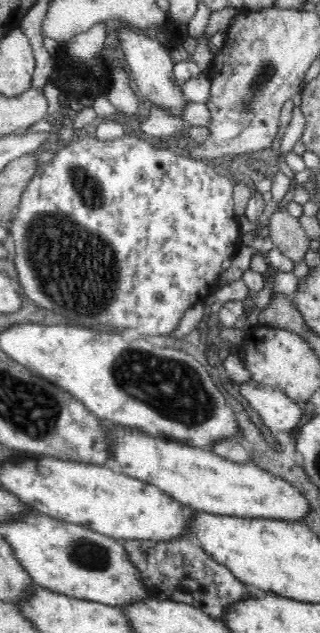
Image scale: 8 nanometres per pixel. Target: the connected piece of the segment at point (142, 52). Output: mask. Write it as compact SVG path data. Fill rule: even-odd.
M125 23L127 27L119 27L117 38L121 50L124 52L127 68L139 92L147 100L151 100L152 104L161 105L178 105L181 100L186 100L181 85L175 83L173 76L174 63L171 61L169 53L165 52L165 48L149 37L147 33L140 32L140 29L135 29L132 25Z

